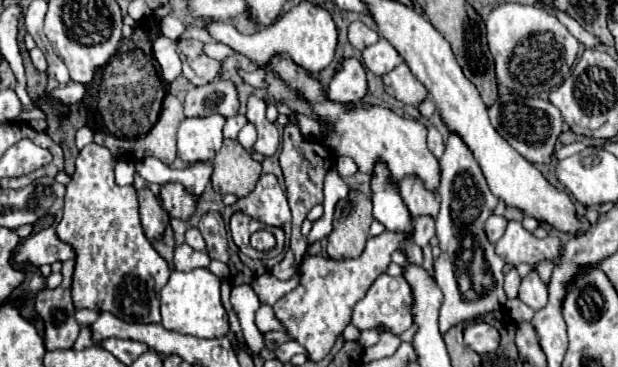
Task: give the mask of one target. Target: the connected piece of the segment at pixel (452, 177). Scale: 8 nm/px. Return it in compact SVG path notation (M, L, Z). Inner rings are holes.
M458 134L448 136L446 150L440 162L440 184L436 194L440 196L440 212L436 216L436 236L440 240L440 258L434 264L434 278L444 292L444 302L440 308L440 332L446 332L450 326L458 322L466 322L478 318L480 314L498 310L504 306L504 260L496 256L494 246L486 240L484 222L492 216L498 198L486 186L484 174L474 160L470 148ZM458 264L466 264L468 286L462 288L458 278Z

